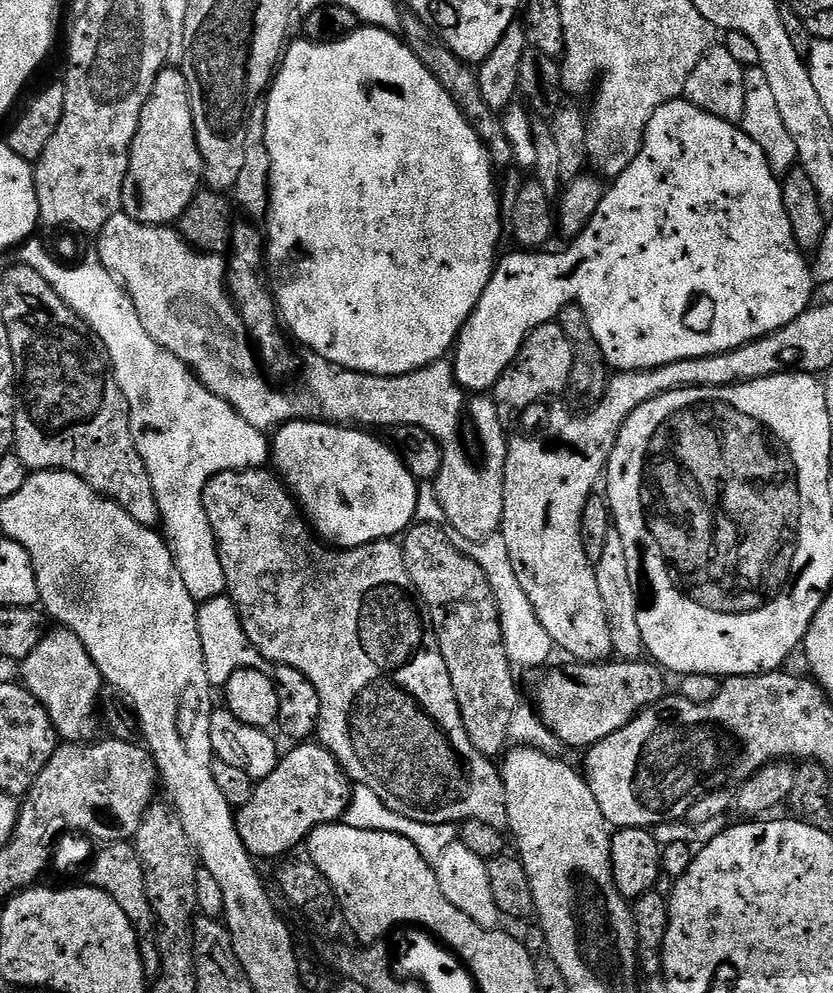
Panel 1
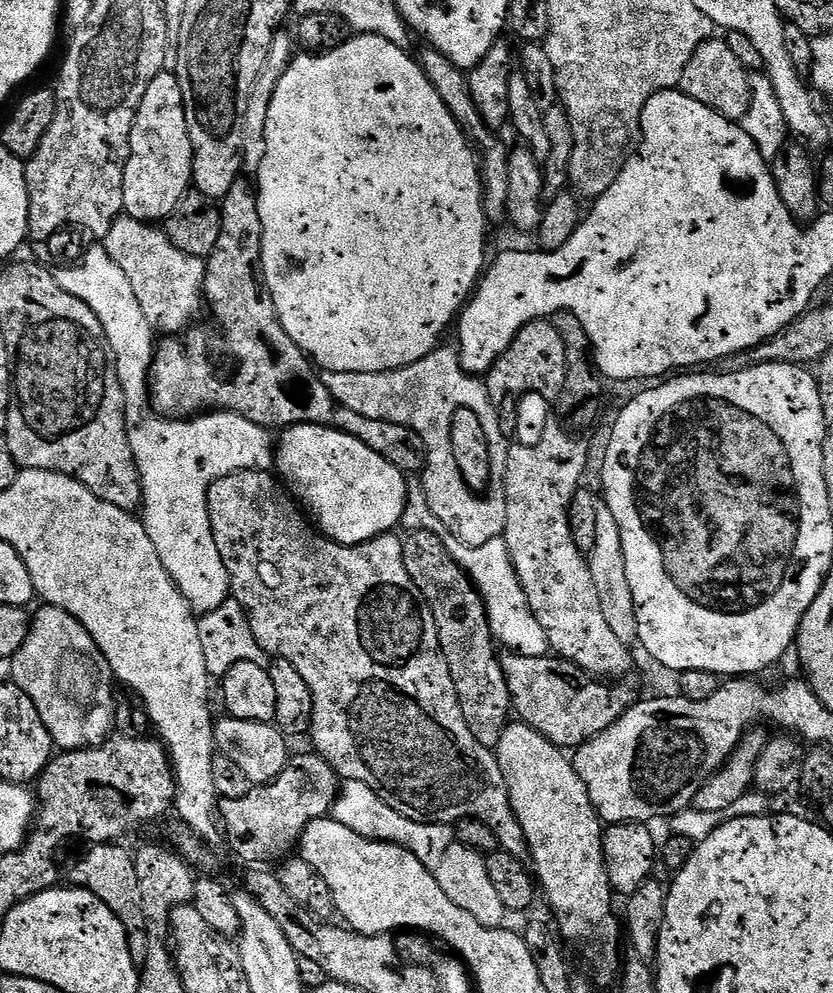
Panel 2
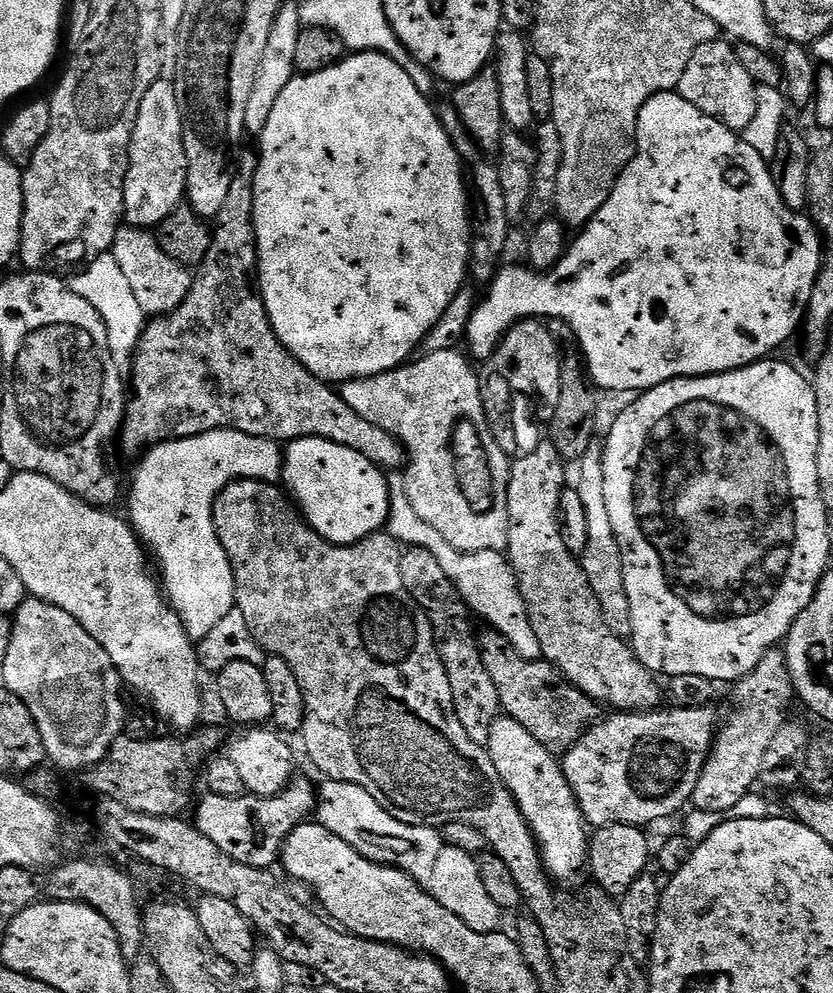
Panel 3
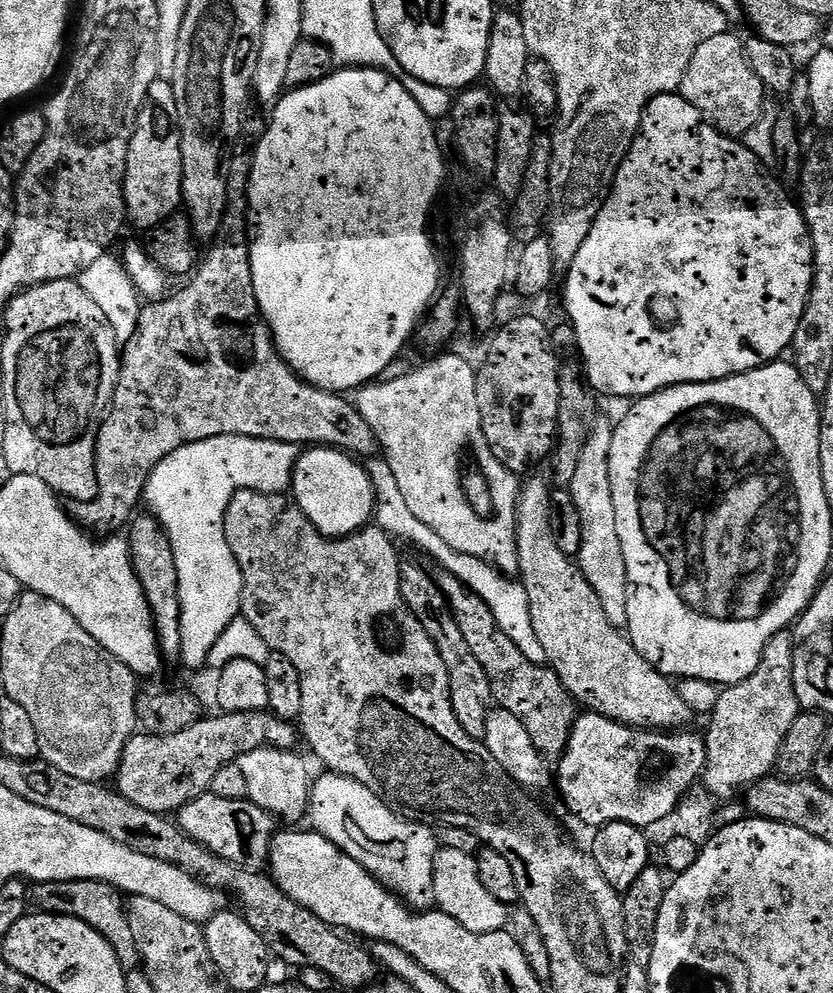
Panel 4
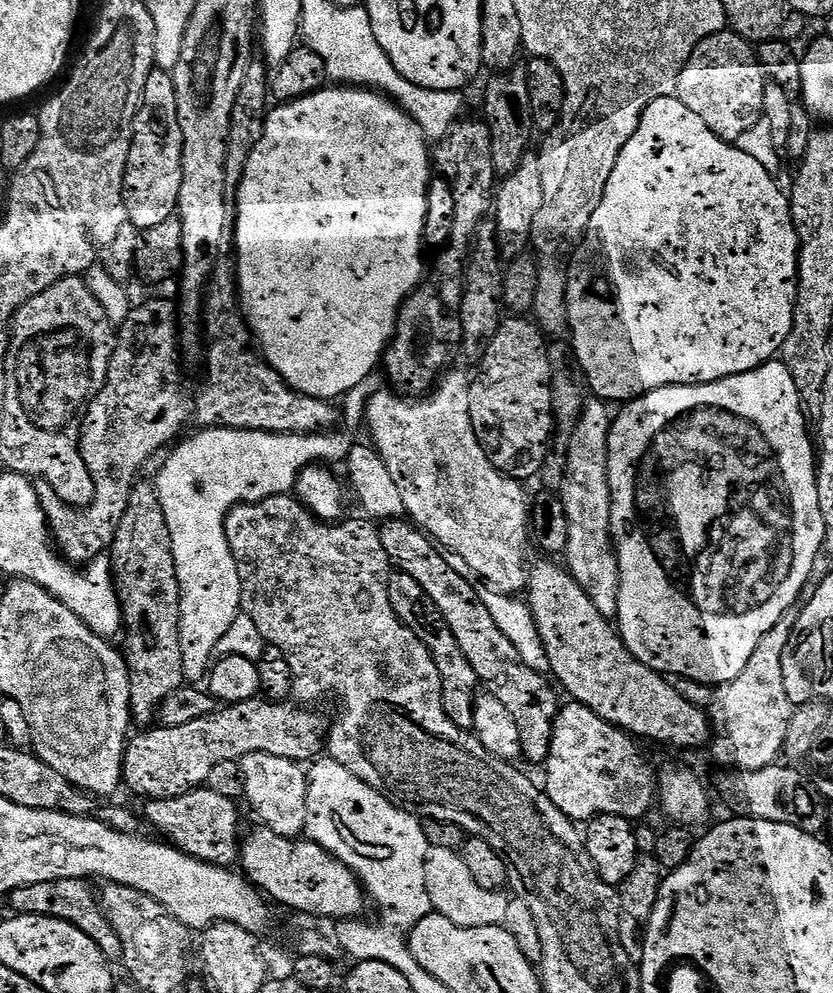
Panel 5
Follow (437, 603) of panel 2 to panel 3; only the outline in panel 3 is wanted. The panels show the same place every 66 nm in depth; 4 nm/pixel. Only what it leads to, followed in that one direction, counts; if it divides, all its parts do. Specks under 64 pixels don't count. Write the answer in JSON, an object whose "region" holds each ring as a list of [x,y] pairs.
{"region":[[[405,547],[400,554],[400,565],[406,590],[410,590],[414,602],[418,602],[421,610],[427,612],[432,623],[436,645],[450,678],[450,690],[454,690],[454,710],[458,714],[458,722],[462,722],[462,730],[466,730],[470,742],[486,746],[490,742],[490,728],[502,715],[502,709],[498,686],[494,684],[494,678],[486,668],[484,653],[480,650],[478,628],[472,625],[473,613],[460,597],[454,582],[446,578],[446,570],[442,570],[438,558],[434,558],[430,550]]]}

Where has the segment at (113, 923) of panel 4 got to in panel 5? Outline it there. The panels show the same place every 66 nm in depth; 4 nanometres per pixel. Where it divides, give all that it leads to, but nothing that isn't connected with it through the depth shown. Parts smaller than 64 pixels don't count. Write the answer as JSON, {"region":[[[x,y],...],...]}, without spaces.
{"region":[[[55,880],[54,882],[38,882],[15,888],[10,893],[11,911],[18,916],[49,916],[70,922],[82,930],[102,950],[102,954],[110,962],[123,961],[122,938],[114,932],[114,926],[106,918],[100,908],[100,902],[94,888],[88,880]]]}

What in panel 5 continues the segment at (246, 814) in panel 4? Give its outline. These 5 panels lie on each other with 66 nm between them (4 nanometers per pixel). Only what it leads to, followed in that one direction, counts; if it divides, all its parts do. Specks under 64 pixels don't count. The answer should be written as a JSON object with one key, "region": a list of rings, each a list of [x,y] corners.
{"region":[[[201,786],[174,798],[148,800],[145,805],[142,816],[147,827],[157,828],[172,847],[219,868],[232,868],[239,861],[242,831],[237,801],[222,798],[222,794],[214,794],[214,790]]]}

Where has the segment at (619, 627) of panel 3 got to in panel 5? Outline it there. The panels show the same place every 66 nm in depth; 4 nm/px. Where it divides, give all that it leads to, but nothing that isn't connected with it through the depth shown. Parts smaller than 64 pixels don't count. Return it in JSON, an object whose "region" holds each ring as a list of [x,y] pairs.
{"region":[[[599,398],[585,399],[578,426],[567,444],[566,478],[564,487],[560,489],[558,495],[564,501],[566,520],[570,522],[570,542],[566,553],[568,572],[576,579],[578,586],[582,586],[582,590],[586,590],[586,594],[590,594],[590,602],[594,602],[598,614],[602,614],[602,618],[615,621],[618,614],[618,594],[620,593],[620,567],[612,542],[612,491],[608,481],[608,443],[614,416],[613,413],[608,413],[608,408],[609,405]]]}

